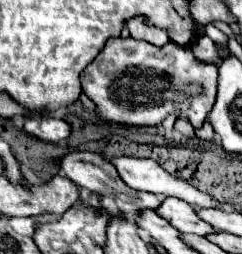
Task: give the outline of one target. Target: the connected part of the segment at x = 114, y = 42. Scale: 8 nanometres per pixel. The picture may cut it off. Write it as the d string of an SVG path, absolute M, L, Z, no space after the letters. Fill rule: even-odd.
M111 37L81 73L81 87L95 103L95 111L103 121L157 127L167 115L177 115L187 117L189 123L199 129L205 115L215 105L217 79L217 65L199 61L191 47L181 47L177 43L155 47L131 37Z

